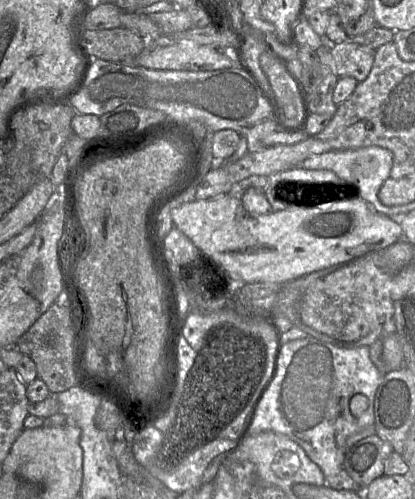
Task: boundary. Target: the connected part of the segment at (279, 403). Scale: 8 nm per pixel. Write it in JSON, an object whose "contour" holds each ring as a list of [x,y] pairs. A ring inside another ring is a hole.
{"contour":[[[313,337],[280,345],[275,373],[258,400],[245,435],[273,431],[286,435],[305,451],[307,456],[330,477],[342,469],[346,451],[359,440],[376,433],[374,427],[374,397],[383,374],[370,358],[369,348],[344,347]]]}

